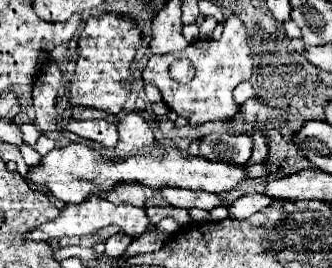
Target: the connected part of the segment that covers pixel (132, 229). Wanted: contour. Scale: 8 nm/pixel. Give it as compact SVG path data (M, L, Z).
M90 195L88 199L84 199L78 205L66 205L64 209L60 209L56 219L34 227L32 231L28 231L26 239L32 239L32 241L58 241L60 237L90 235L90 233L96 233L98 229L108 227L108 225L118 225L126 235L136 237L136 235L142 235L148 229L148 219L146 219L144 209L140 209L140 207L134 207L134 205L128 205L128 203L114 205L114 203L110 203L110 201L102 199L102 197Z

